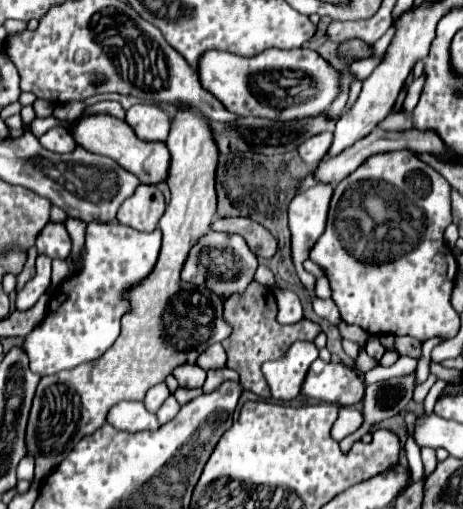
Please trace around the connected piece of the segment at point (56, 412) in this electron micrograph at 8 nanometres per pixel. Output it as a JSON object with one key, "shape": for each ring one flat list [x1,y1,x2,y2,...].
{"shape":[[184,108,172,122,166,140,170,152,166,178,170,202,158,222,162,250,152,274,130,290,132,312,124,314,118,340,96,362,42,376,38,384,26,430,26,446,28,454,36,458,38,480,48,478,80,438,96,432,106,422,106,414,114,404,122,400,144,400,146,390,164,382,176,366,196,362,200,352,210,344,222,342,232,334,232,326,222,316,222,298,218,294,192,292,180,280,190,248,198,238,208,234,216,214,214,170,218,164,218,148,206,120,208,118,198,110]]}

